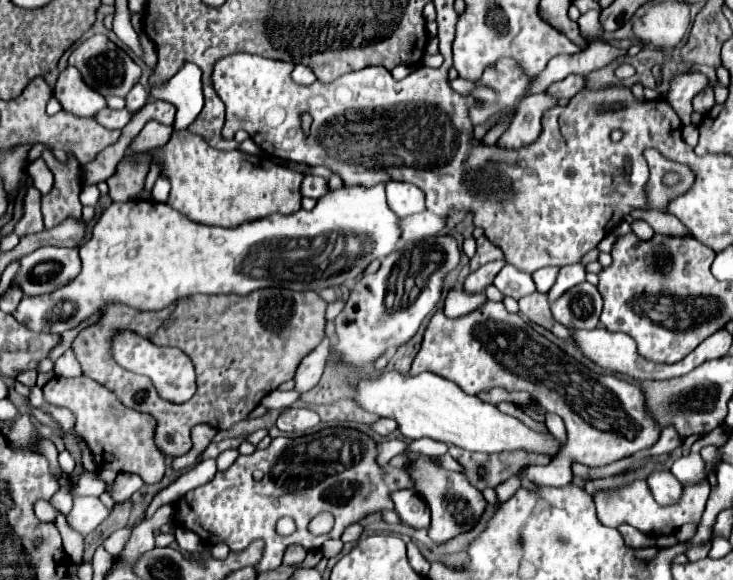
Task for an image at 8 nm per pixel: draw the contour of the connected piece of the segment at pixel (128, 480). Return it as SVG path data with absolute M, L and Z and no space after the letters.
M117 475L113 485L105 487L105 493L111 495L111 499L115 503L123 503L127 501L135 491L139 491L143 487L143 479L139 475Z

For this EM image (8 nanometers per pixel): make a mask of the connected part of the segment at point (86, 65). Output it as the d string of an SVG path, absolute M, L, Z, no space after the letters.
M93 35L87 41L83 41L69 57L69 65L77 67L85 79L85 83L95 89L97 93L101 93L103 97L107 95L119 95L125 97L131 87L139 81L141 77L141 67L129 59L127 53L123 53L117 45L113 45L113 41L109 41L105 35Z

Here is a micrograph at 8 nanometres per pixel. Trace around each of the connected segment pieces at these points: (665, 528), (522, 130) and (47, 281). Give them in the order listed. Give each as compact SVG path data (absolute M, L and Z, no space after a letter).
M633 481L629 485L623 485L623 487L615 489L615 491L599 491L595 495L595 505L597 505L597 517L599 517L599 521L603 525L619 527L621 523L627 523L627 525L643 531L645 535L659 537L659 535L675 533L685 523L699 525L701 523L701 515L705 511L707 497L709 497L709 483L685 485L685 493L683 493L679 503L669 505L669 507L661 507L653 499L653 495L649 493L649 485L645 481Z
M545 93L525 97L521 101L521 107L517 109L517 115L511 121L511 127L499 137L499 145L519 149L533 143L541 133L543 111L553 105L557 105L557 99L547 97Z
M41 247L21 259L21 269L13 279L13 285L21 285L25 295L45 295L49 291L55 291L57 287L63 287L65 283L69 283L69 279L75 279L77 271L81 271L79 249Z

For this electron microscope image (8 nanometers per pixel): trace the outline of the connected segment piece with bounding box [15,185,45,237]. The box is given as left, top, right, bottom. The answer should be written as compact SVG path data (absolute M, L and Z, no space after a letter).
M29 185L27 195L25 195L25 215L17 223L15 233L23 237L31 233L41 233L43 229L45 227L43 227L43 217L41 217L41 193L33 185Z

